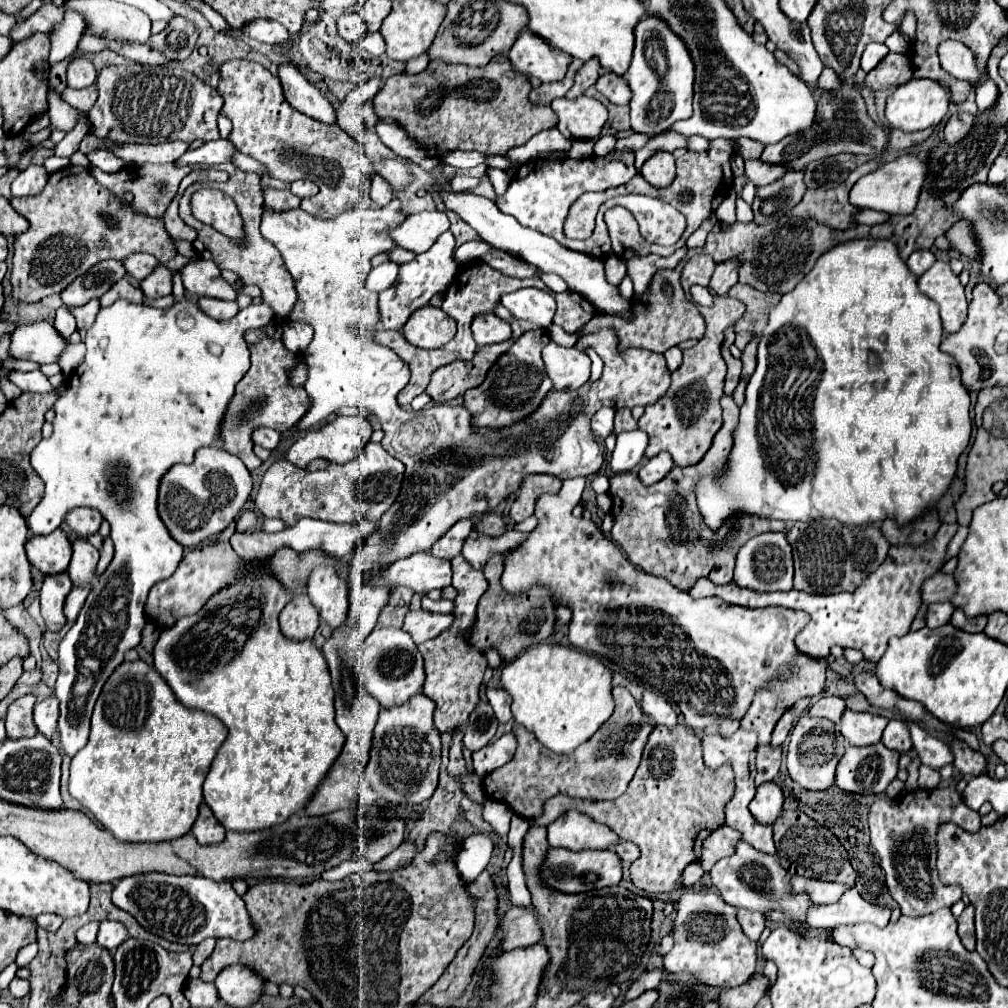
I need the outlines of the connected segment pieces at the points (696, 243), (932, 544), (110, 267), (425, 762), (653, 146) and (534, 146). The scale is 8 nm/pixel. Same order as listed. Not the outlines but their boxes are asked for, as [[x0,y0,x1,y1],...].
[[686,215,718,249],[690,525,958,663],[62,261,126,307],[364,693,440,807],[636,131,686,169],[506,129,572,163]]

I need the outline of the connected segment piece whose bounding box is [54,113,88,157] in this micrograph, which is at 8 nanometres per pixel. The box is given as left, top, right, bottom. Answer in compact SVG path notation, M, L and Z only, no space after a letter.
M80 113L80 119L78 119L76 127L70 133L66 133L66 137L62 139L62 143L58 143L54 155L58 155L58 157L70 157L70 155L74 155L78 151L78 145L84 139L86 133L88 133L88 119L86 119L84 113Z

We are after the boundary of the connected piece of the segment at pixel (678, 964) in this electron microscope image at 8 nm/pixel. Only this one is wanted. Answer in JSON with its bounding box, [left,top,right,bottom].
[664,887,758,989]

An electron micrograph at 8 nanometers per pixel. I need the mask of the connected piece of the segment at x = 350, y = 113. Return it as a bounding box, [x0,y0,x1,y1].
[336,77,380,149]

